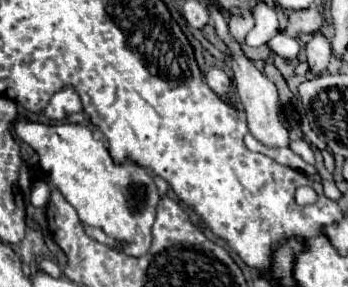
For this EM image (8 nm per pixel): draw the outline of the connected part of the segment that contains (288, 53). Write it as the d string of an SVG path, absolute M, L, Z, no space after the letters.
M278 30L278 34L268 40L268 48L270 48L276 56L288 60L288 58L294 58L294 54L300 50L300 44L298 44L296 38L290 38L290 36L282 34L282 30Z

